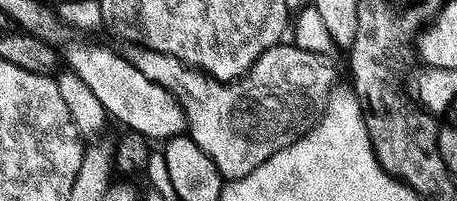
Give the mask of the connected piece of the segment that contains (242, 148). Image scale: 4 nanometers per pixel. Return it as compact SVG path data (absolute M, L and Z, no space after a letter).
M140 44L130 45L127 57L132 66L139 68L139 72L147 76L147 80L159 84L167 92L173 94L177 103L185 109L188 136L193 138L195 144L214 161L223 179L232 180L255 172L255 168L259 168L259 164L275 156L275 152L295 144L304 134L308 134L310 128L325 113L329 94L335 89L338 79L336 80L337 70L333 67L332 57L304 50L296 44L285 45L278 44L267 48L267 52L263 52L255 60L252 68L234 82L218 82L217 79L202 74L200 70L186 66L183 60L175 56L146 50Z

